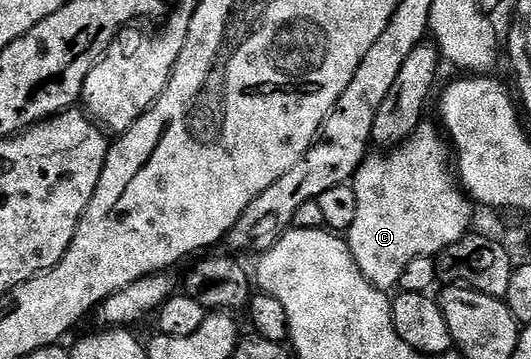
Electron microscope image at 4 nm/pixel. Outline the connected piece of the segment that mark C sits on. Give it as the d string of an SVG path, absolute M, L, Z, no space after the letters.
M424 120L398 146L364 158L353 179L357 192L357 217L345 232L345 241L357 268L361 268L363 275L384 292L394 291L398 287L401 272L405 272L406 266L417 260L417 256L435 258L442 250L449 248L449 244L457 244L457 240L461 240L472 229L473 203L457 181L453 150L448 139L441 133L440 127L432 122Z

